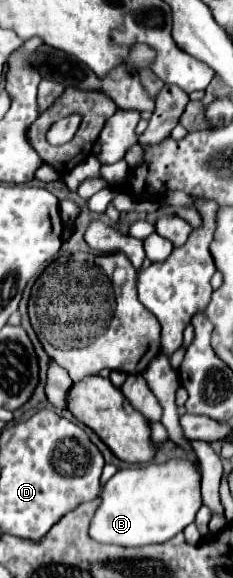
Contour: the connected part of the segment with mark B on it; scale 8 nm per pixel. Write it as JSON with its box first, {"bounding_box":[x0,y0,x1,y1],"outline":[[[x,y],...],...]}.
{"bounding_box":[88,459,200,547],"outline":[[[172,459],[162,465],[120,469],[102,491],[102,503],[96,509],[88,535],[94,541],[120,547],[144,547],[164,543],[190,525],[196,517],[200,499],[200,475],[196,465],[186,459]]]}

